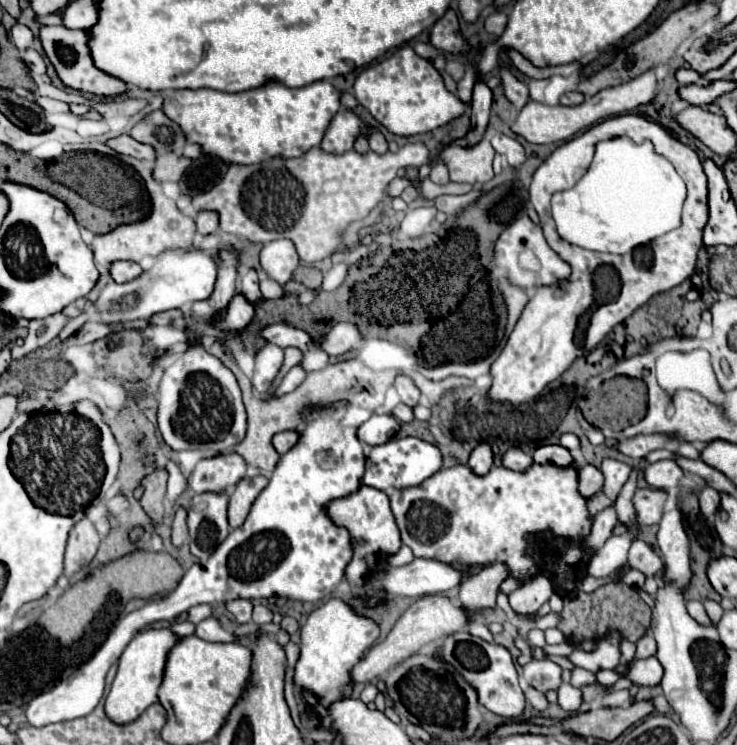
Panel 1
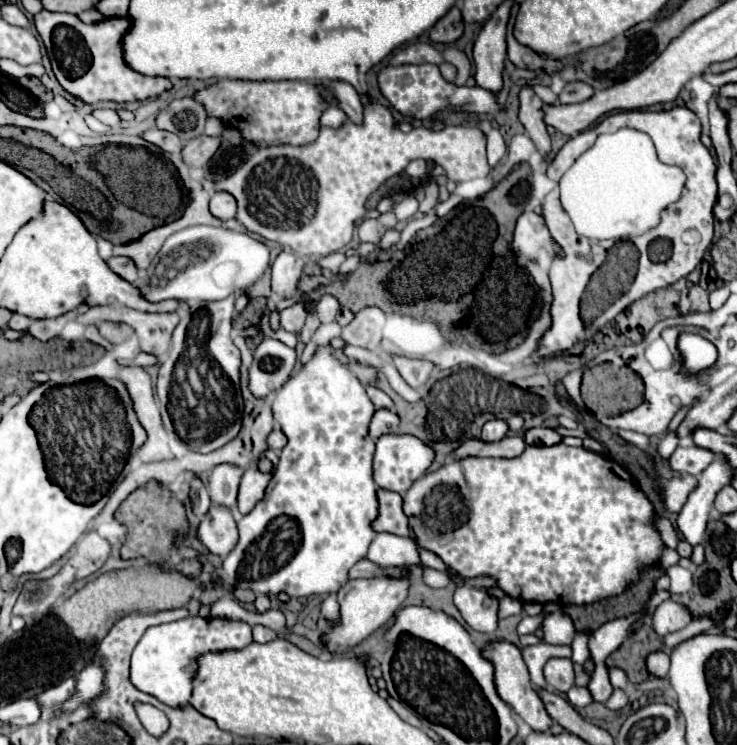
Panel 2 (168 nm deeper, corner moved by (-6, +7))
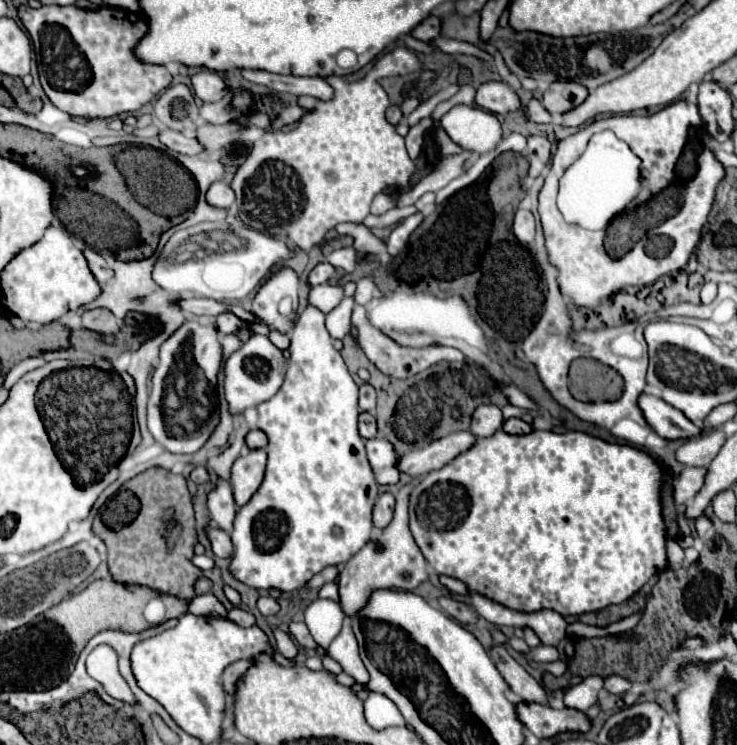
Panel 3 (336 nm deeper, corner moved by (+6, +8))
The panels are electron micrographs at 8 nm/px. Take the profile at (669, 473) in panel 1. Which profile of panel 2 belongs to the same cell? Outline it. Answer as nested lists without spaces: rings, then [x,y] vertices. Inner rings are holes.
[[[688,436],[680,439],[674,454],[668,460],[668,464],[672,470],[676,470],[680,474],[698,476],[712,460],[714,460],[714,454],[710,450],[698,448],[691,441],[691,436]]]

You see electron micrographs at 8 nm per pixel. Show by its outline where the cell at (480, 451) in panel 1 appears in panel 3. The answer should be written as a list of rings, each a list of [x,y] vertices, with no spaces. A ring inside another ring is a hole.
[[[480,405],[476,409],[476,413],[472,415],[470,431],[476,437],[490,437],[502,427],[502,423],[504,423],[504,417],[502,417],[500,407],[496,407],[496,405]]]

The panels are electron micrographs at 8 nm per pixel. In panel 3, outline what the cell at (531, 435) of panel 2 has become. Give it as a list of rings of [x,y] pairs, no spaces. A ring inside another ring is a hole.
[[[512,417],[512,419],[506,419],[506,421],[504,421],[502,429],[504,429],[506,433],[510,433],[510,435],[524,435],[524,433],[530,433],[530,431],[532,431],[532,425],[526,423],[526,421],[522,421],[522,419]]]

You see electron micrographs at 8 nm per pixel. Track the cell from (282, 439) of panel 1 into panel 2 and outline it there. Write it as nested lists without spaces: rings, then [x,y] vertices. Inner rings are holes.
[[[272,430],[270,436],[268,436],[268,446],[272,450],[282,450],[284,448],[284,442],[288,442],[288,438],[284,438],[284,432],[282,430]]]

